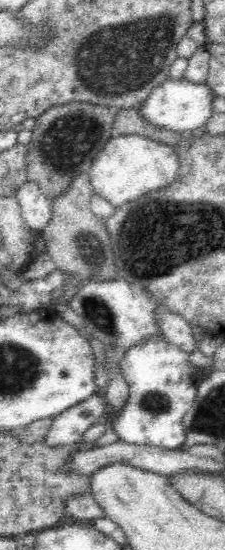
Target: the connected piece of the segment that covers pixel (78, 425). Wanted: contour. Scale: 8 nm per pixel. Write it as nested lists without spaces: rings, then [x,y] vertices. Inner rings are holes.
[[[100,392],[95,393],[53,417],[52,426],[42,441],[51,449],[77,444],[87,429],[96,424],[96,419],[107,411],[108,406],[104,402],[104,398]]]

